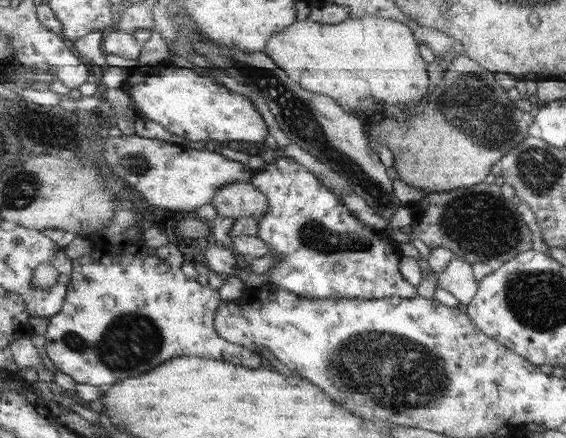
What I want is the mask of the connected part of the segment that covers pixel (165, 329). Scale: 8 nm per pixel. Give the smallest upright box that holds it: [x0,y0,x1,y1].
[45,242,266,386]

